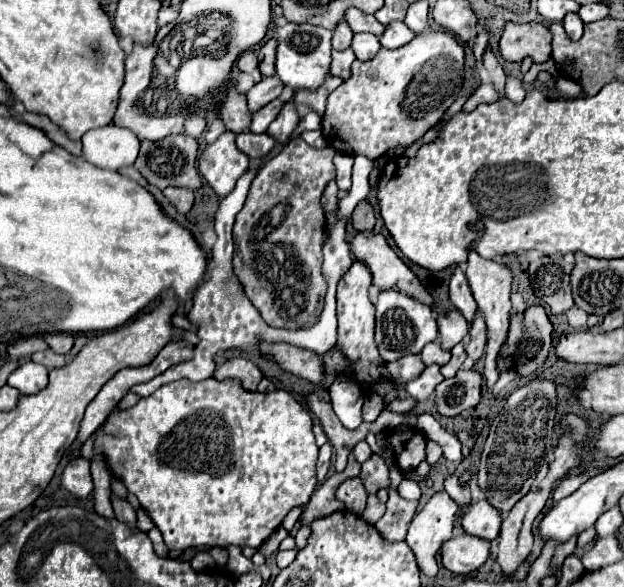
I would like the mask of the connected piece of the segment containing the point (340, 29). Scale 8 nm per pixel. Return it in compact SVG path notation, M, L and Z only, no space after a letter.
M340 20L334 28L334 36L332 36L332 48L334 50L344 50L350 46L350 38L352 38L352 32L350 28L346 26L344 20Z

